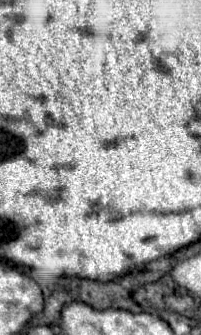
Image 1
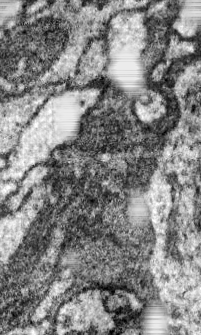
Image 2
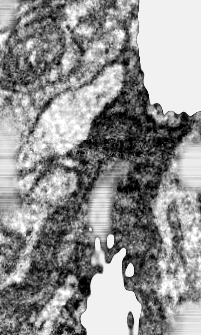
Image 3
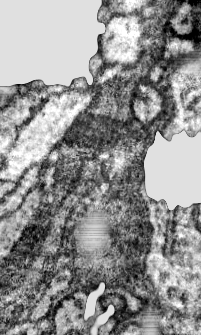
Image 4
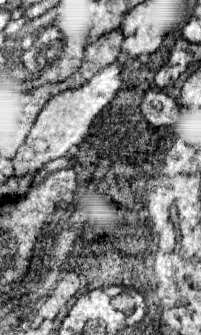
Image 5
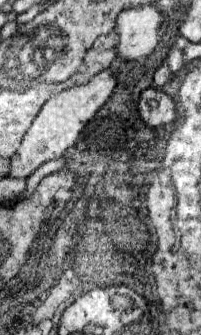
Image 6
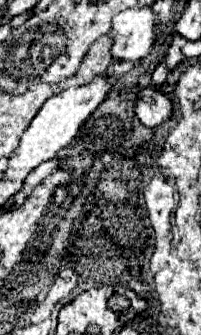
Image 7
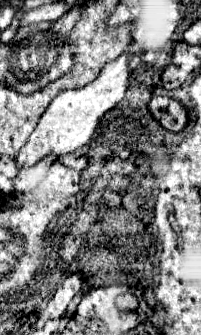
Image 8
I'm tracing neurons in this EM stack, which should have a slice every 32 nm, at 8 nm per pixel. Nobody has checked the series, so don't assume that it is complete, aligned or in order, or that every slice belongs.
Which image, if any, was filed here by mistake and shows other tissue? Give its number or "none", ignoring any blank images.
1

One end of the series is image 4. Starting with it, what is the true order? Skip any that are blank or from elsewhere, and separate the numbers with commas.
4, 2, 7, 6, 5, 3, 8

